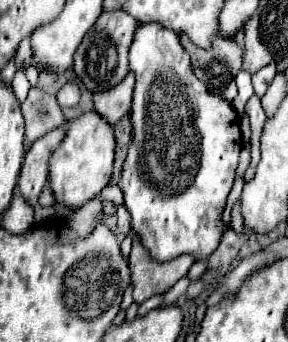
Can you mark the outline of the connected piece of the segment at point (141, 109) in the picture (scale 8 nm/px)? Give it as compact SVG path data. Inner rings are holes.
M156 21L138 25L128 57L130 71L136 75L130 113L134 139L118 185L124 193L124 205L132 215L132 229L158 261L174 259L184 253L190 253L196 259L208 259L222 237L220 215L234 185L234 173L242 149L238 115L228 101L210 93L206 85L196 79L190 67L190 57L182 49L176 31L166 29Z

